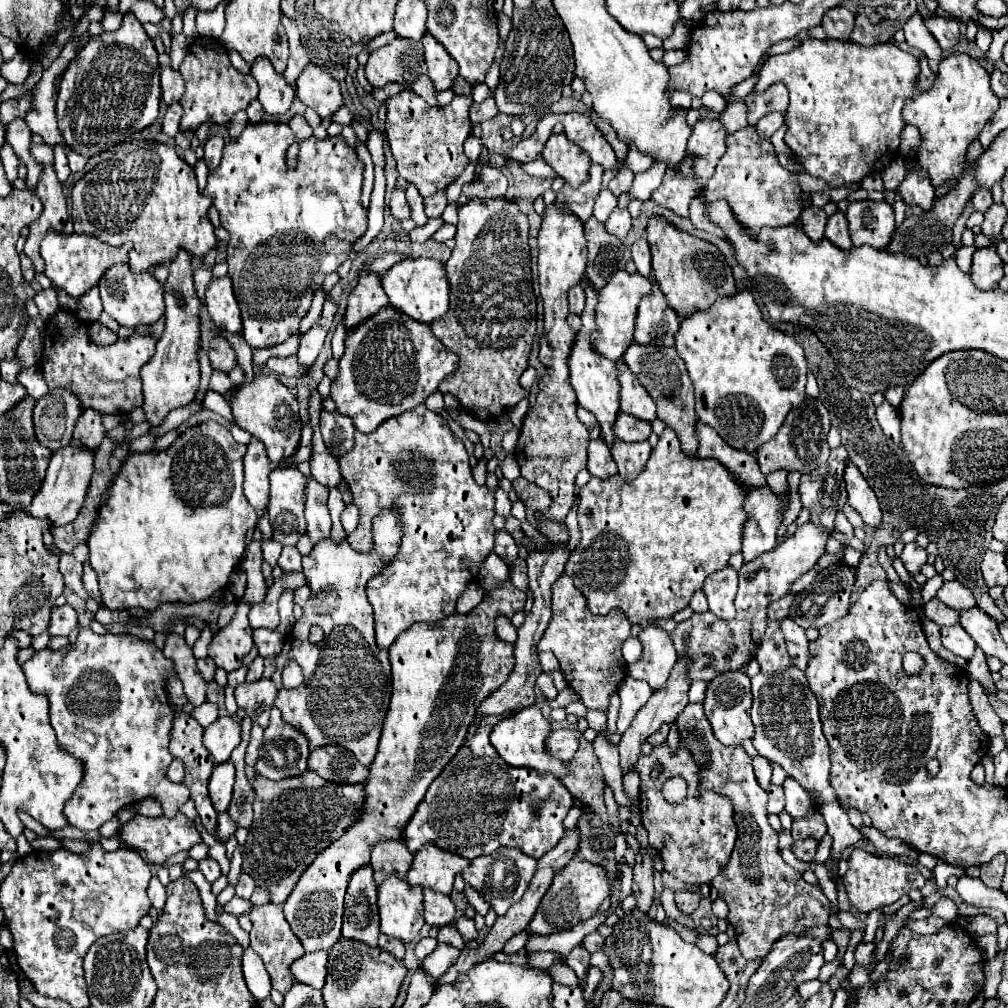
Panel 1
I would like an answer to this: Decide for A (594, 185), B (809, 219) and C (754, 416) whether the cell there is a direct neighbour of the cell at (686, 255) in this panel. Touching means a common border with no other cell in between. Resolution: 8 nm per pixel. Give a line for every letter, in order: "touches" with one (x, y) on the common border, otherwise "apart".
A: apart
B: apart
C: touches (712, 304)

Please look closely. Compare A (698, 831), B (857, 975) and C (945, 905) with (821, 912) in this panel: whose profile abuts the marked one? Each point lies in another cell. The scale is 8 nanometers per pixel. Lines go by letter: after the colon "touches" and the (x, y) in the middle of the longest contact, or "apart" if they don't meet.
A: touches (735, 824)
B: apart
C: apart

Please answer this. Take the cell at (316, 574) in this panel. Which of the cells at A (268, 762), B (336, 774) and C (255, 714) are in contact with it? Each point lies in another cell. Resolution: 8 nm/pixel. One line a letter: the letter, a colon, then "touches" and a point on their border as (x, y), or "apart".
A: touches (293, 725)
B: touches (344, 749)
C: touches (276, 690)

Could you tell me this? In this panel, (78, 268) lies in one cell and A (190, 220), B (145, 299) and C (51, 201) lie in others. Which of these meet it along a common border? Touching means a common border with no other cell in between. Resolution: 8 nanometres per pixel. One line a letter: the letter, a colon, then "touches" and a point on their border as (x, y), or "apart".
A: touches (107, 243)
B: touches (108, 268)
C: touches (40, 244)

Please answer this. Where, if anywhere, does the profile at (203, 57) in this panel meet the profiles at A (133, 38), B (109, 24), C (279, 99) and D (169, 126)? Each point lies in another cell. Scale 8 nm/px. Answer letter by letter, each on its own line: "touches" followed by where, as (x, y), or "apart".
A: apart
B: apart
C: touches (256, 83)
D: touches (181, 116)

